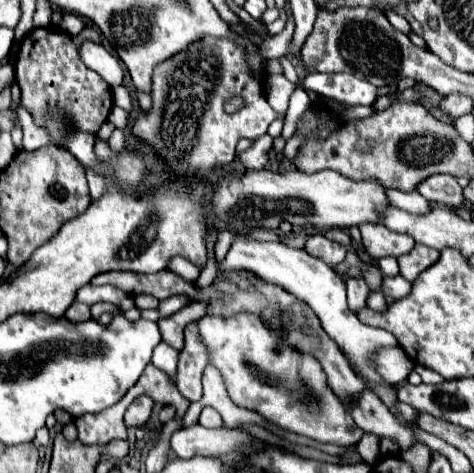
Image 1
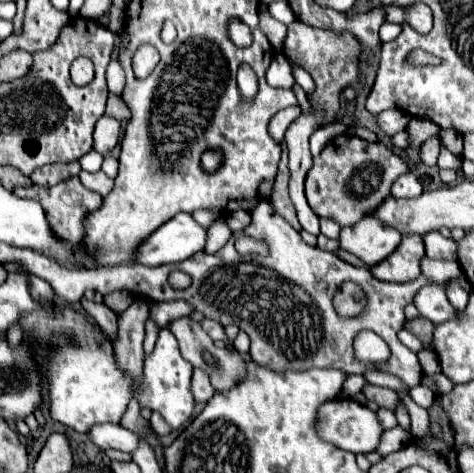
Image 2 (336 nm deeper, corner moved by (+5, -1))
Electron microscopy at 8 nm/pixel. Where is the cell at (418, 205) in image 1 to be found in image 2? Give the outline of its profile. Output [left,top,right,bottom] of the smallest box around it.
[424,232,458,260]

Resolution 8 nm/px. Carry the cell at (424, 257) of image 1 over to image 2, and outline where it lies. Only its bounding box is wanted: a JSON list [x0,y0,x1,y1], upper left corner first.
[370,234,424,282]

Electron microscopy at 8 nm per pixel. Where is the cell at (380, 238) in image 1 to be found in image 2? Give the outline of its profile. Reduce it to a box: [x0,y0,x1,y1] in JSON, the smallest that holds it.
[338,216,402,266]

